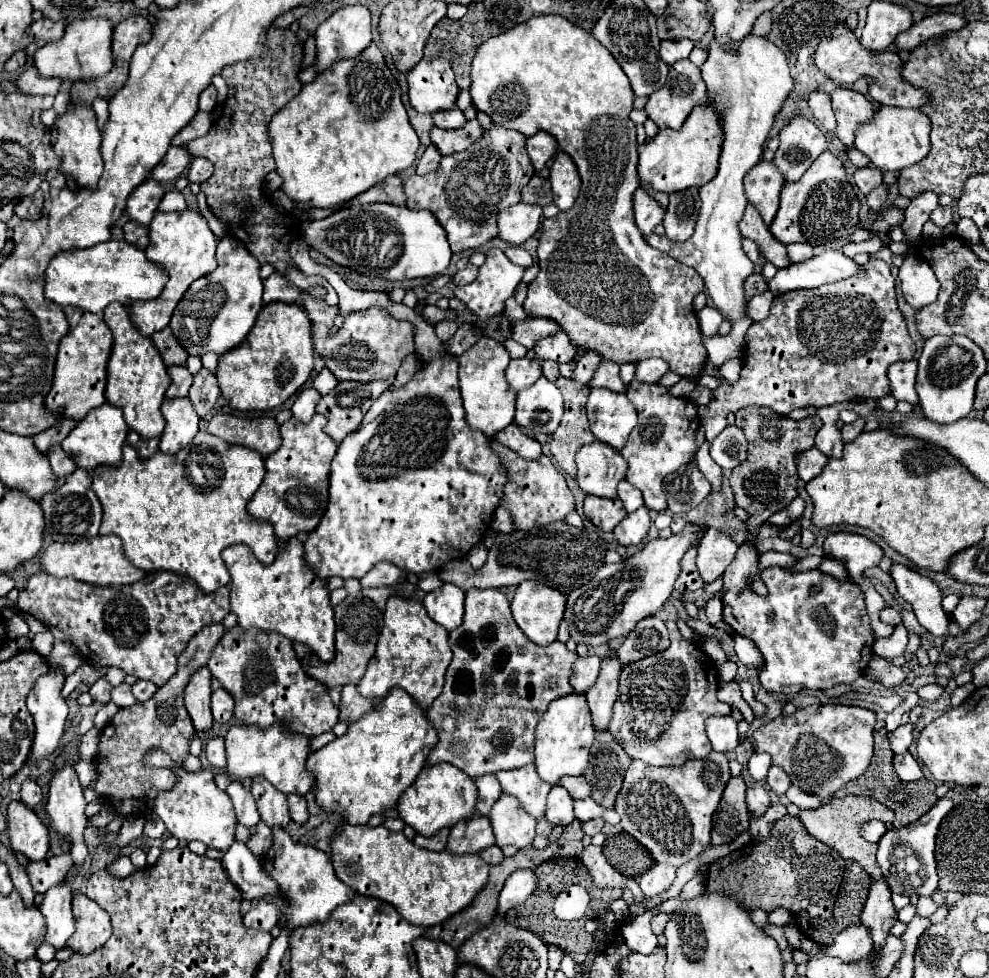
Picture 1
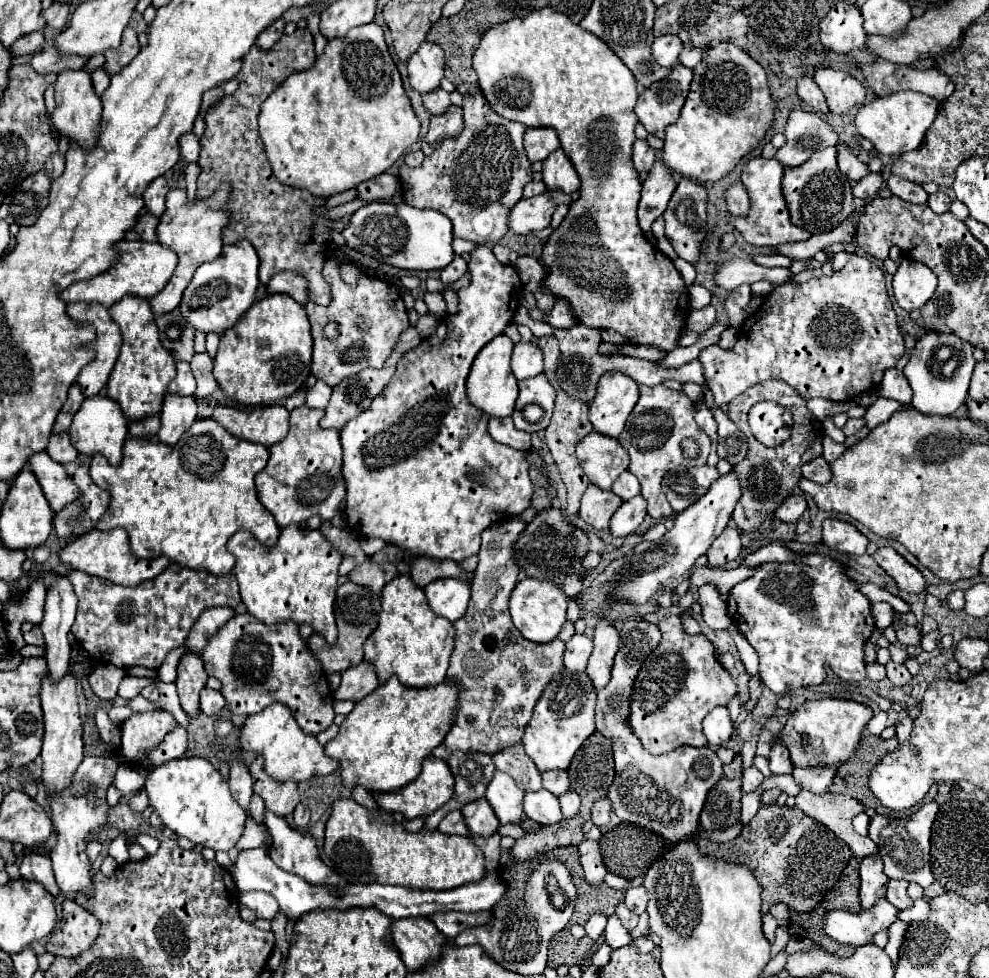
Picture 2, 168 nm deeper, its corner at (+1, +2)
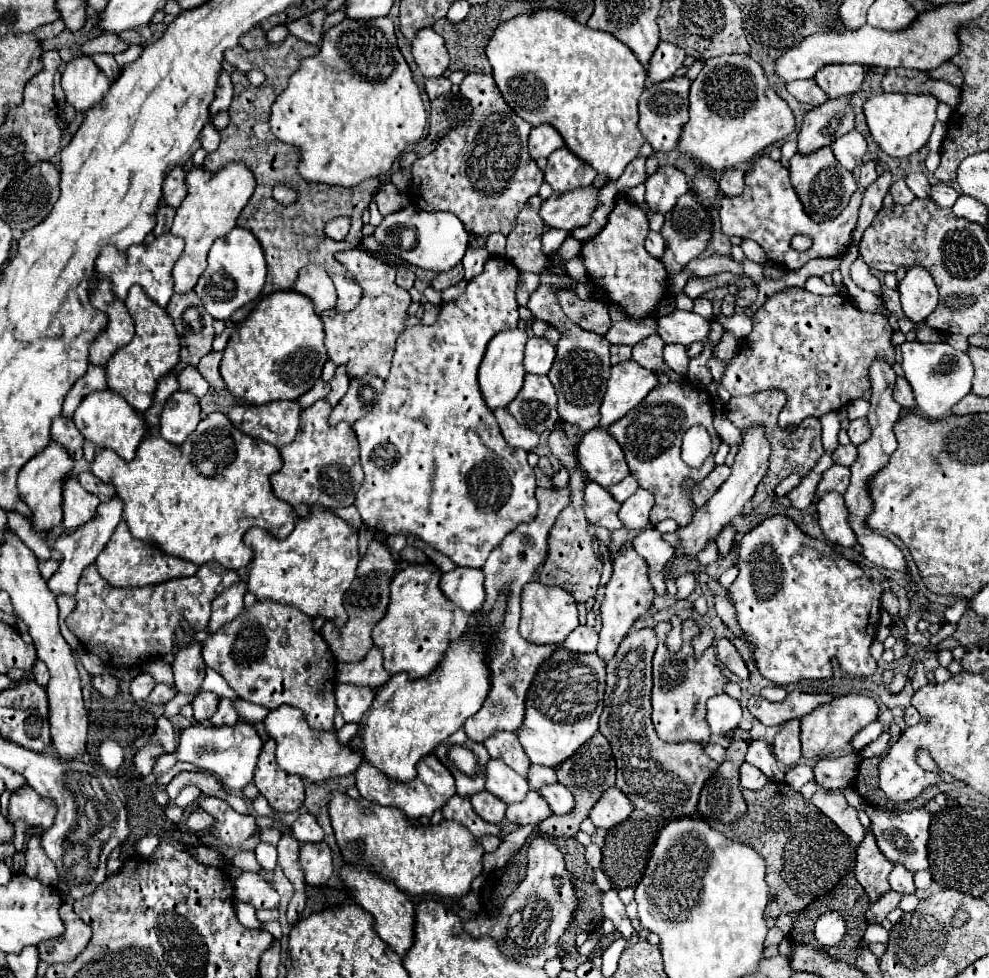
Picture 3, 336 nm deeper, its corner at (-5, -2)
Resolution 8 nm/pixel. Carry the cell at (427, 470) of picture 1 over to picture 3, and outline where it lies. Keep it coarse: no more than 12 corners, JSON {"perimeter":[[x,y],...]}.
{"perimeter":[[491,257],[397,337],[353,425],[363,523],[483,567],[537,517],[477,383],[517,329]]}

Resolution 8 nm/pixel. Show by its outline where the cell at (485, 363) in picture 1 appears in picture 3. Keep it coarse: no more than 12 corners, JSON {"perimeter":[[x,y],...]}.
{"perimeter":[[521,329],[489,341],[479,385],[489,409],[507,407],[523,387]]}

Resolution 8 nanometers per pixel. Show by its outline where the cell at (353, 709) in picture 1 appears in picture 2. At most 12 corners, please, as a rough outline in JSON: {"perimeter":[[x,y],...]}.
{"perimeter":[[365,661],[341,677],[335,699],[359,703],[379,685]]}

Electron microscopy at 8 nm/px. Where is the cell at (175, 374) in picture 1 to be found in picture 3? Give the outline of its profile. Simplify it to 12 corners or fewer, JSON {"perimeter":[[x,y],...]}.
{"perimeter":[[185,365],[179,373],[179,389],[203,397],[209,383]]}

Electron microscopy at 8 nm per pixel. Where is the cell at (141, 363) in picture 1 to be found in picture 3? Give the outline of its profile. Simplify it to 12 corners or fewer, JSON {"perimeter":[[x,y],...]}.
{"perimeter":[[139,285],[125,305],[135,337],[105,365],[107,385],[135,411],[177,369],[169,313]]}

